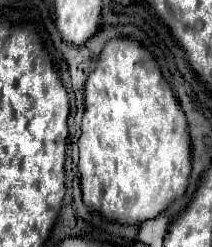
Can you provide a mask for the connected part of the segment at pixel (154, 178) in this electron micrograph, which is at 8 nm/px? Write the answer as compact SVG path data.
M111 39L105 43L95 71L85 83L87 105L81 123L79 173L85 205L105 219L121 225L137 225L159 217L177 197L187 191L191 173L191 151L185 115L163 79L153 55L131 39Z

